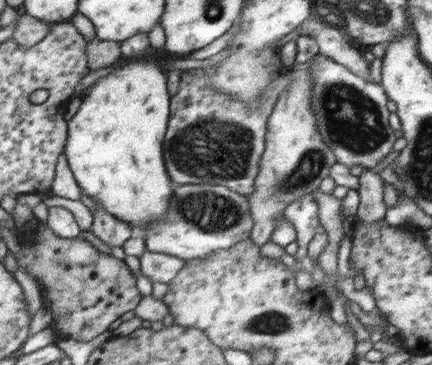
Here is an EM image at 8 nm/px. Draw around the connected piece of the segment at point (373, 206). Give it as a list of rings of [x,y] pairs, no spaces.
[[[365,168],[359,175],[359,209],[357,218],[366,225],[374,225],[385,219],[386,207],[382,202],[383,180],[376,172]]]

